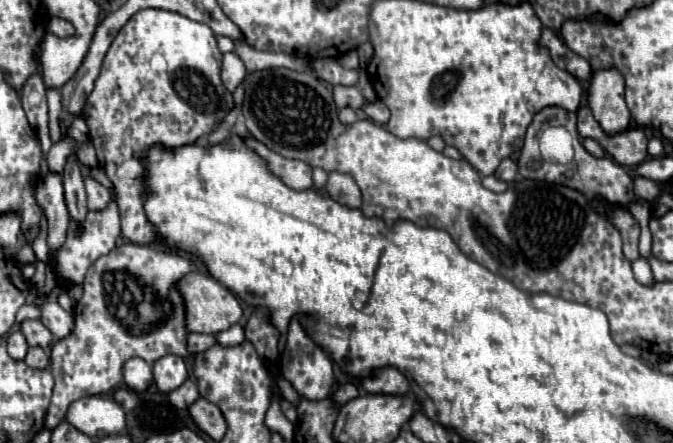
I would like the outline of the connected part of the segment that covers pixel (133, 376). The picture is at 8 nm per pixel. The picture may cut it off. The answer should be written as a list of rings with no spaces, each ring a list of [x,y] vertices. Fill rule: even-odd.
[[[128,359],[124,363],[124,383],[132,391],[146,391],[152,383],[152,367],[144,359]]]

